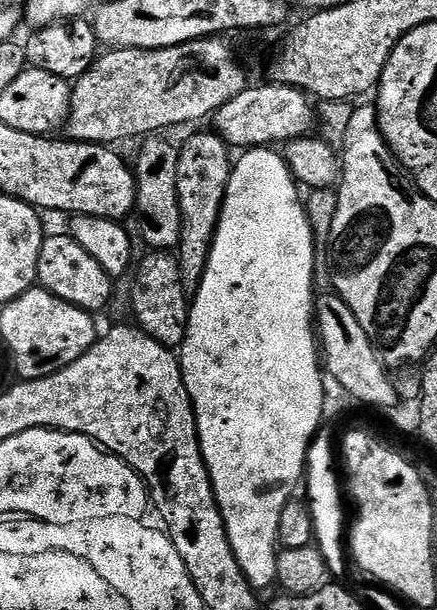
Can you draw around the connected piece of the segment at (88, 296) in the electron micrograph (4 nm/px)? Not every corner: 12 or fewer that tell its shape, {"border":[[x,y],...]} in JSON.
{"border":[[69,233],[47,234],[38,283],[91,313],[111,275]]}

